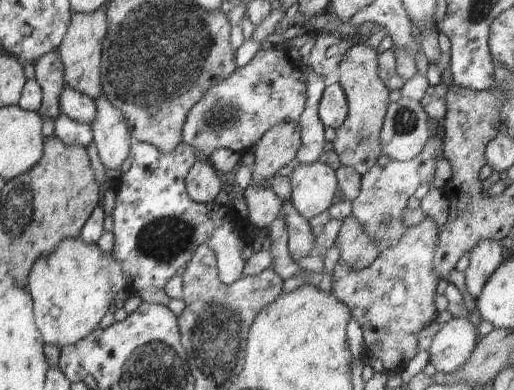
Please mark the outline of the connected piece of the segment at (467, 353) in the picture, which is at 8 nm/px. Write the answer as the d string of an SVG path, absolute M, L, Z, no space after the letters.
M468 316L441 325L430 346L429 362L439 373L452 373L469 360L477 344L475 328Z

